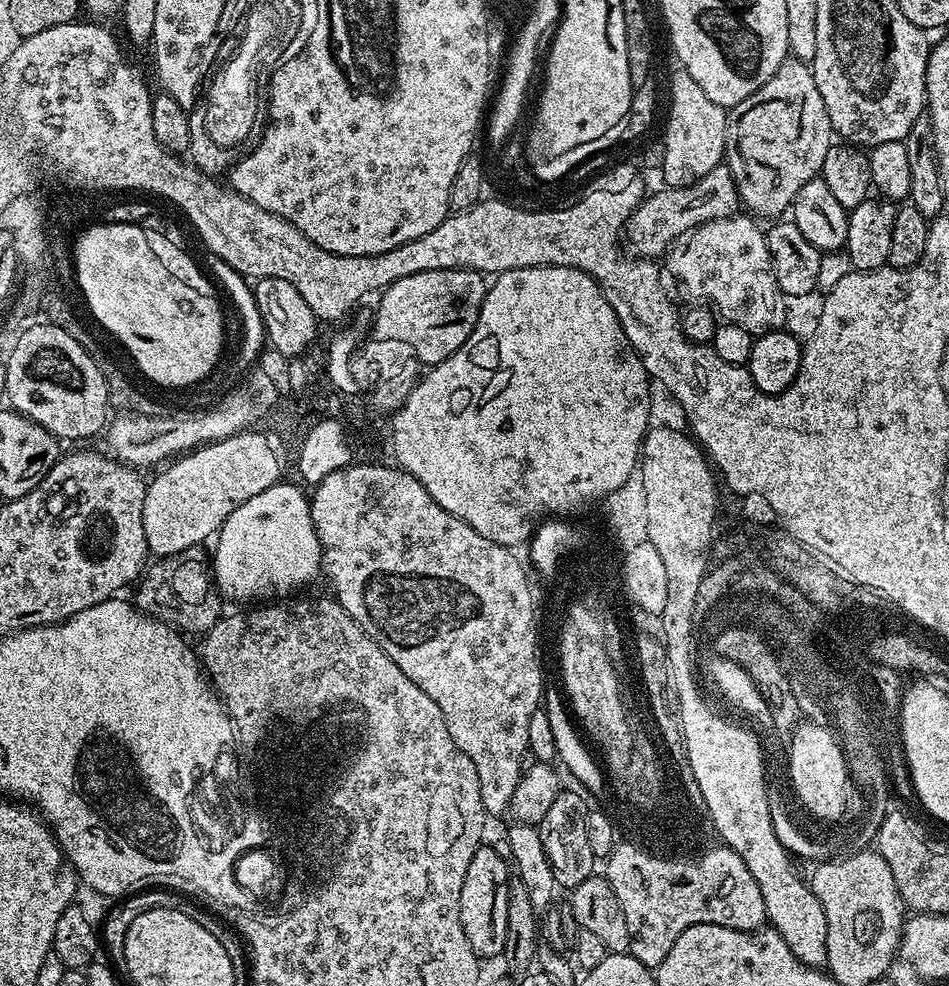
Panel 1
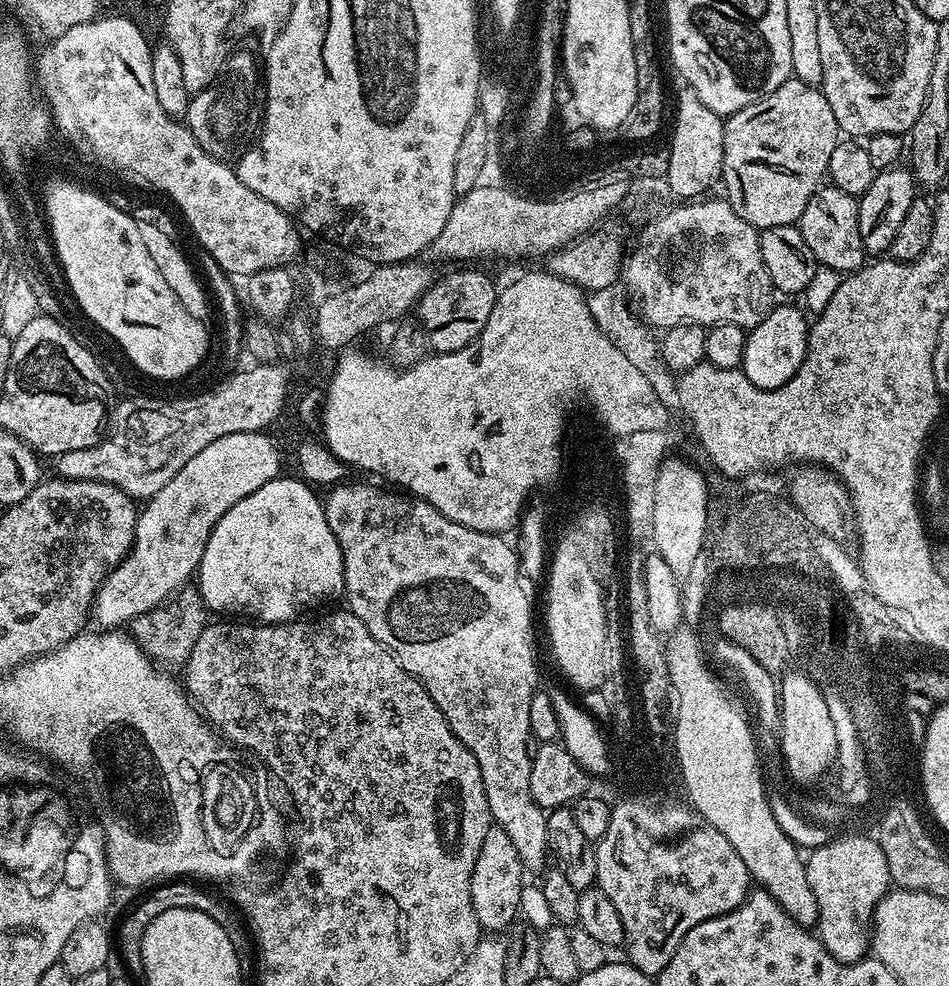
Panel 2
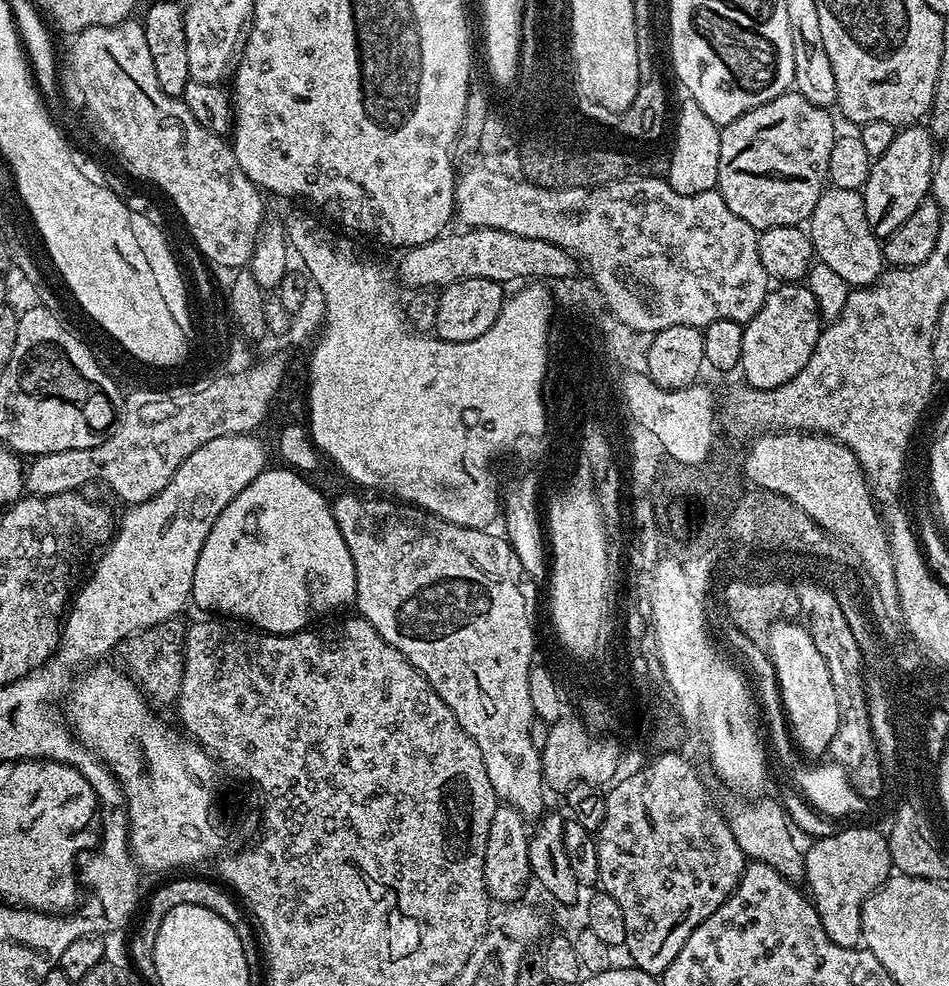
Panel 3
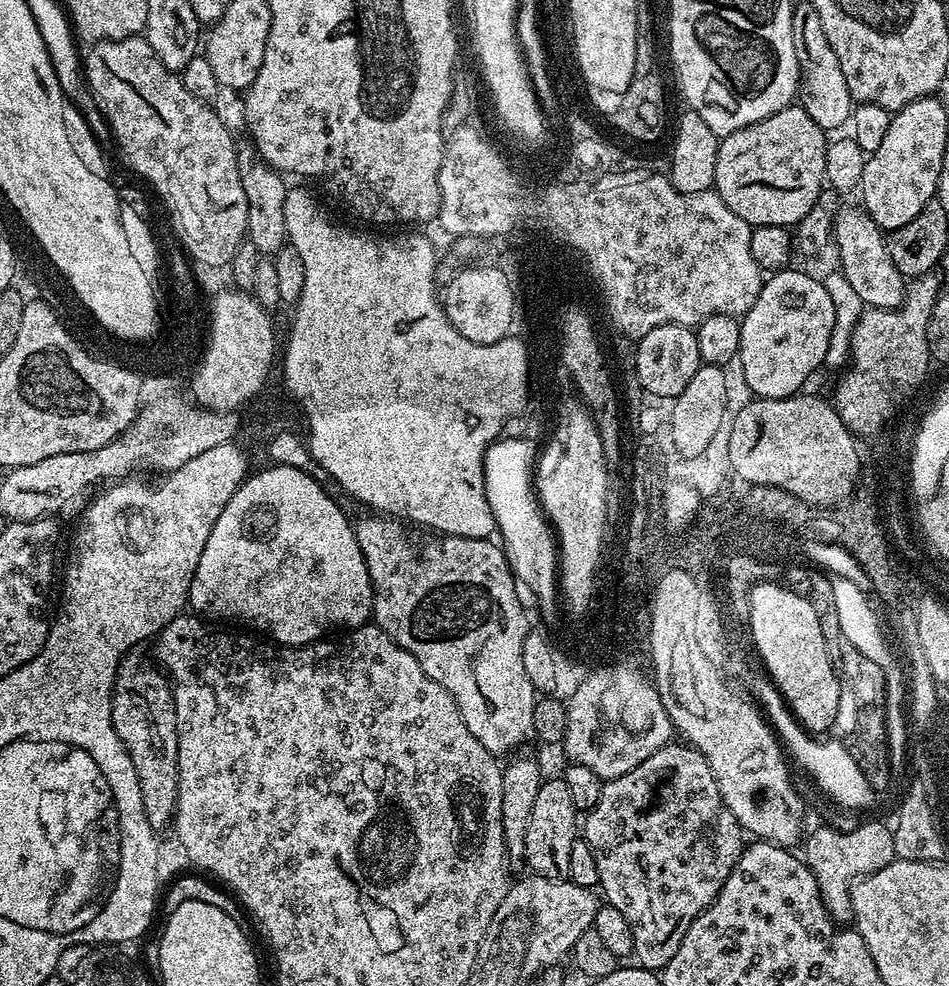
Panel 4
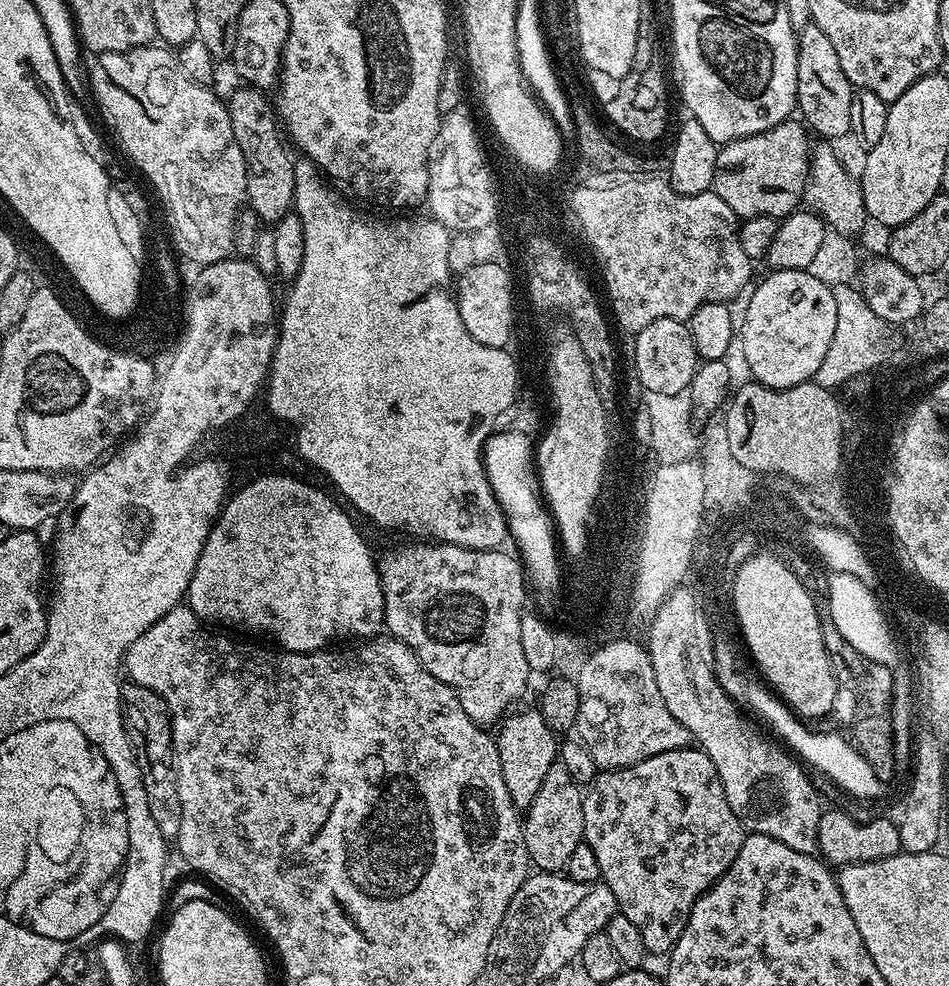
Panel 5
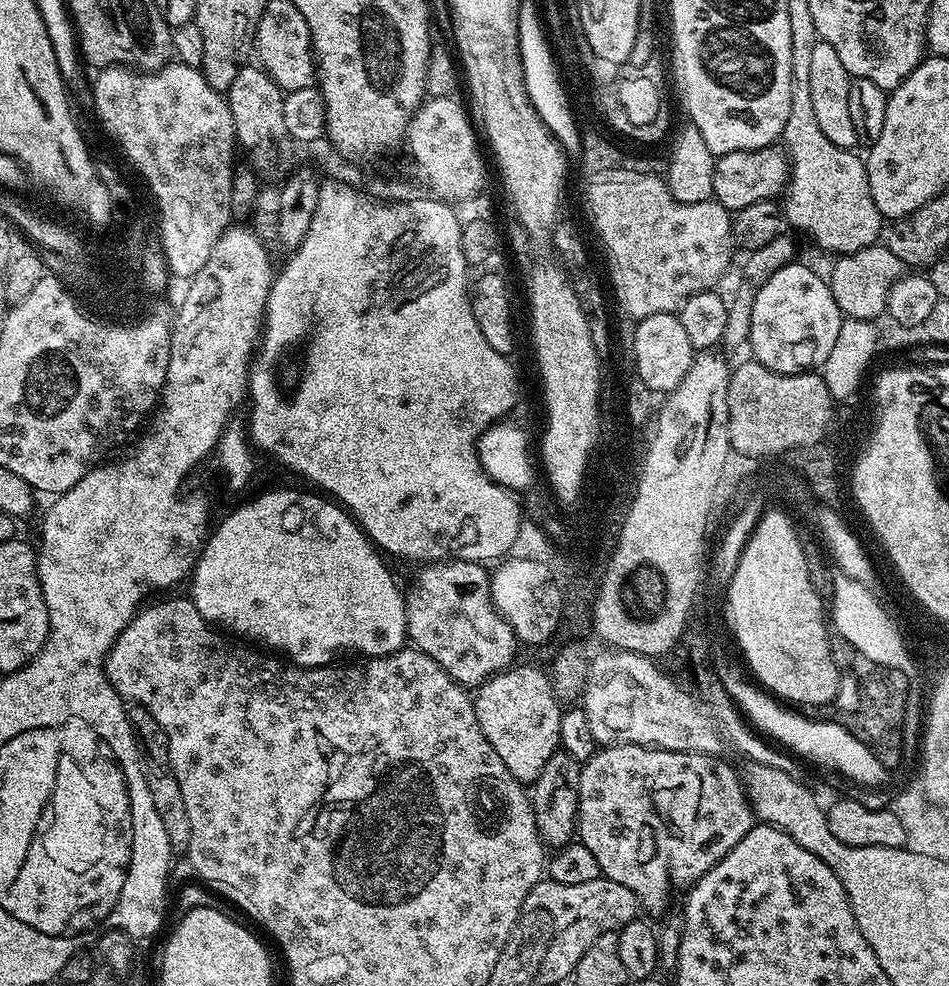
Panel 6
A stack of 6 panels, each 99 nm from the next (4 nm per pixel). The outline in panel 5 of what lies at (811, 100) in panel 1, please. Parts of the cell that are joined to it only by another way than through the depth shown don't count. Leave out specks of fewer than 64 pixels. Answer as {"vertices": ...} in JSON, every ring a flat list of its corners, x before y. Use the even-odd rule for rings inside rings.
{"vertices":[[789,118,765,132,730,141,717,151,711,191,722,198,738,218,788,217,801,207,808,188,808,136,809,129,799,119]]}

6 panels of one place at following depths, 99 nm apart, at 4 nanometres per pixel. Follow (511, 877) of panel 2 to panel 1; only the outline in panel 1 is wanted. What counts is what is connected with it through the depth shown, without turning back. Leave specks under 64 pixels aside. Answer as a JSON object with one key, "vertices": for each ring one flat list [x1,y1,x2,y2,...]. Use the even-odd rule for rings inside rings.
{"vertices":[[488,846,480,847,474,854,474,858,470,858,470,870,466,870,466,878,462,882,462,898,460,899,462,930,474,954,481,958,487,958,487,956,500,958,504,955,510,879,510,864,505,857,504,860,494,849]]}

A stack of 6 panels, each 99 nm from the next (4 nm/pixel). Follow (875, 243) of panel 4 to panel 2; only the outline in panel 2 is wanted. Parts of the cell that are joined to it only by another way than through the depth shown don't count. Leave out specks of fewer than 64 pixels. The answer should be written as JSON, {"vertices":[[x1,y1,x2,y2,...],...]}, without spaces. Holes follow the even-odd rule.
{"vertices":[[826,184,817,189,806,204,798,221,803,241,810,247,817,263,821,267,832,268,842,274,855,272,864,266,866,253,861,246,861,234,858,230,859,201,848,193]]}

